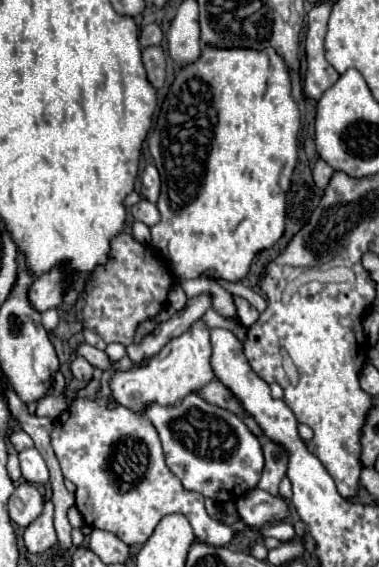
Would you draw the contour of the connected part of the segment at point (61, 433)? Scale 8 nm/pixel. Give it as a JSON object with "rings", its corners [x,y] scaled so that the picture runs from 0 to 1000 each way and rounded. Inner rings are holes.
{"rings":[[[282,651],[272,658],[251,704],[214,700],[187,707],[182,721],[145,739],[135,764],[135,785],[161,817],[161,831],[172,845],[203,859],[198,894],[219,908],[224,922],[245,933],[288,937],[351,965],[377,961],[435,908],[478,905],[499,915],[525,954],[567,965],[599,961],[657,926],[636,919],[620,926],[594,926],[557,915],[541,901],[536,877],[478,862],[478,848],[467,848],[467,841],[456,841],[441,827],[404,746],[330,718],[282,718],[293,704],[288,672],[303,658],[303,651]]]}

